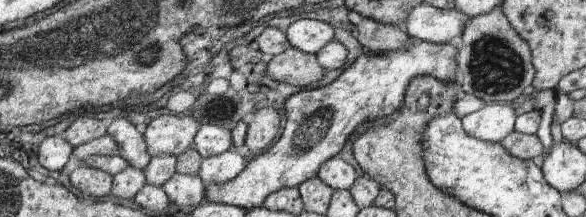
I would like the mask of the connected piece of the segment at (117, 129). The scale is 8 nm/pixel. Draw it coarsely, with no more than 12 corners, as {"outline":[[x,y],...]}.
{"outline":[[125,114],[106,126],[119,156],[141,170],[151,156],[143,136],[125,120]]}

